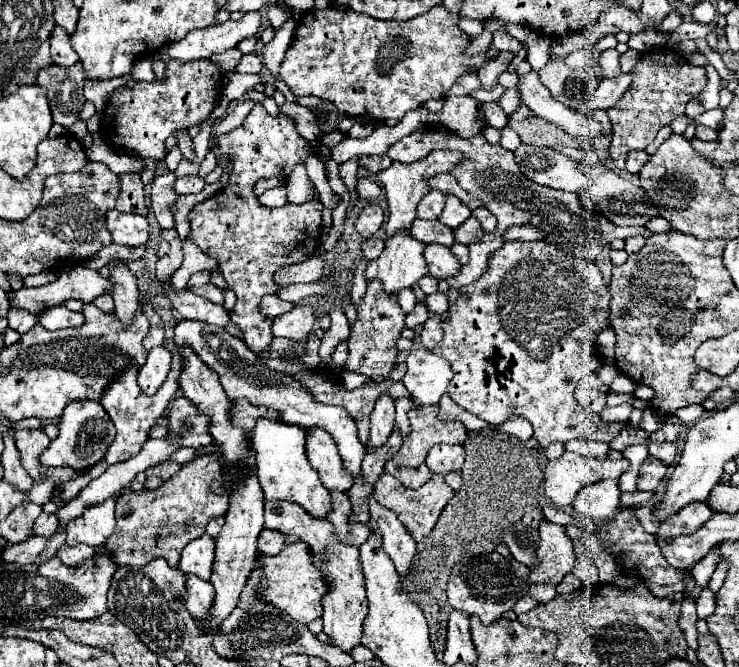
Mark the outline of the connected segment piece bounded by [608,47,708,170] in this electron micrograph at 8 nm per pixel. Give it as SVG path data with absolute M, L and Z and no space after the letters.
M668 47L642 53L640 61L632 69L632 77L634 79L628 91L612 109L608 109L614 129L610 157L620 170L625 170L626 155L630 149L646 149L654 141L660 127L670 125L678 115L684 115L686 103L696 99L708 83L704 67L690 65L682 53Z

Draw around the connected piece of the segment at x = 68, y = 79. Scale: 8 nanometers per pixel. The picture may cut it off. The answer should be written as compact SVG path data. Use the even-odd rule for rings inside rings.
M78 61L72 67L52 65L38 71L36 83L46 89L48 103L54 115L54 123L62 127L70 127L80 119L80 111L84 105L84 69Z

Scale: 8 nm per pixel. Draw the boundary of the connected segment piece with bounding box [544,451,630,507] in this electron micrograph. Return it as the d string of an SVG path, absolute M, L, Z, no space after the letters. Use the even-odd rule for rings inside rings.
M564 453L558 459L550 459L546 469L544 469L544 493L546 497L558 505L558 507L568 507L572 505L572 501L576 499L578 491L590 483L602 481L602 479L618 479L626 469L630 467L628 459L620 459L620 461L596 461L596 459L588 459L584 455L576 455L576 453Z

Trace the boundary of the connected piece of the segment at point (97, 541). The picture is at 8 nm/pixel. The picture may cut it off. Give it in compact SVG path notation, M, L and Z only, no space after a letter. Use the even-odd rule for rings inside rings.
M118 495L106 499L104 503L96 503L76 519L66 525L66 543L78 545L88 543L92 547L102 547L106 539L114 531L114 505Z

